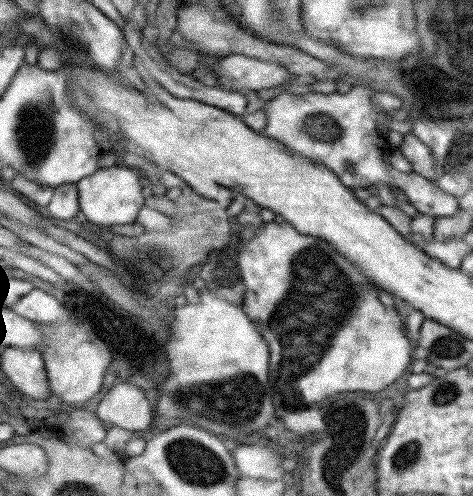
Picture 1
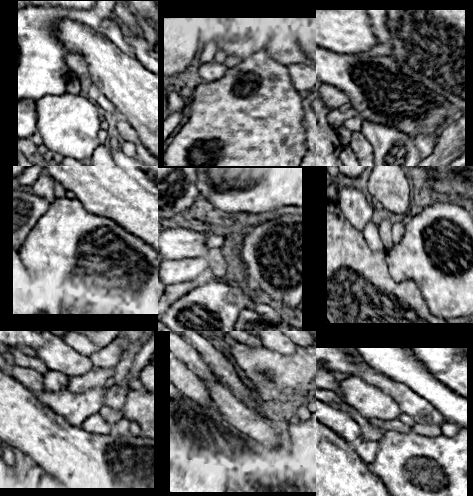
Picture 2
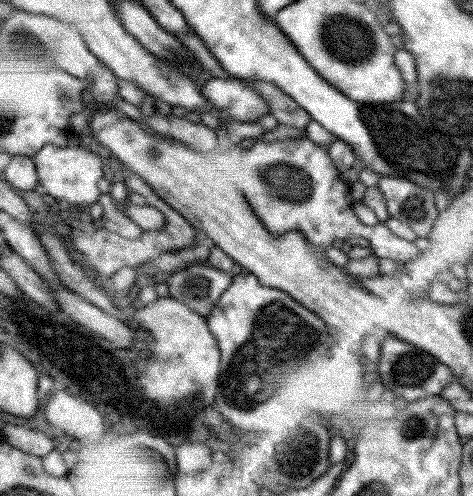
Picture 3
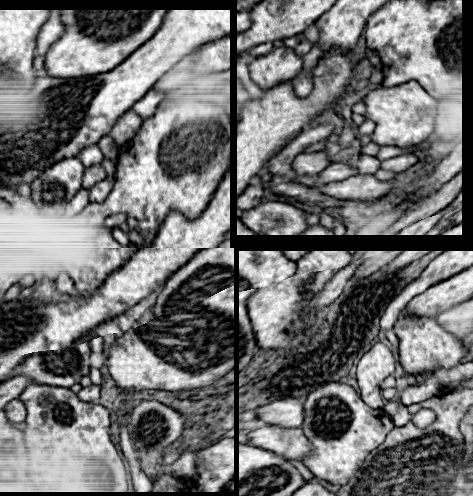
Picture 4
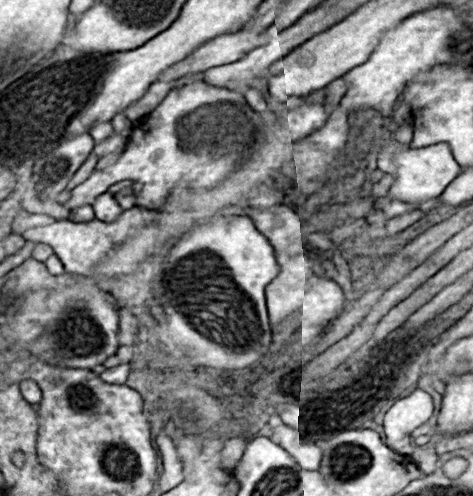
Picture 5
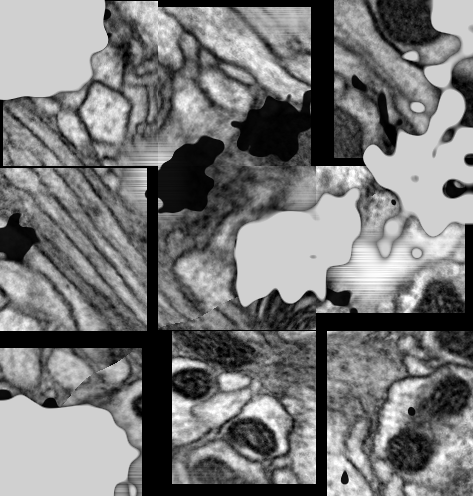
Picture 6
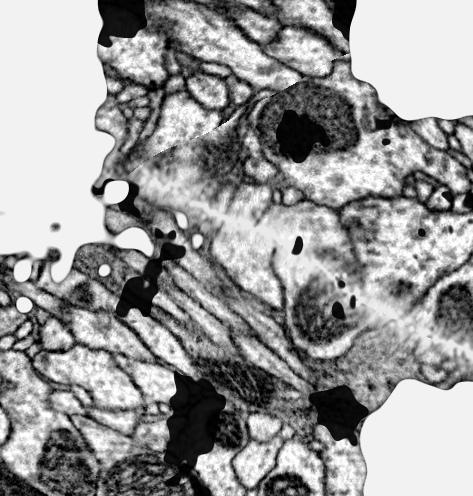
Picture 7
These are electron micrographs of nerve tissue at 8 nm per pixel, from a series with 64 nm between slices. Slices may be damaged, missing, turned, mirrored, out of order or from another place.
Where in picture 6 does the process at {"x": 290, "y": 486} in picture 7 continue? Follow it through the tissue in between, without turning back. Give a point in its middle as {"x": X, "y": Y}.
{"x": 260, "y": 431}

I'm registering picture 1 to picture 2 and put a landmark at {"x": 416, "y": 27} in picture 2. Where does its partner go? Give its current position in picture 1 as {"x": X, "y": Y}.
{"x": 462, "y": 23}

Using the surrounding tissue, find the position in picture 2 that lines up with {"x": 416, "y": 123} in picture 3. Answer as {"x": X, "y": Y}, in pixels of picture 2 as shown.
{"x": 401, "y": 77}

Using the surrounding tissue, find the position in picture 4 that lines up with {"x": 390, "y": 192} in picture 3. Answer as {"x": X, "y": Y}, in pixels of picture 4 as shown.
{"x": 73, "y": 168}

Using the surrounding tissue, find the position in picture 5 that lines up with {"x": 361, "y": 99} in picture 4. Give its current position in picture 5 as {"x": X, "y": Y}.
{"x": 387, "y": 155}

